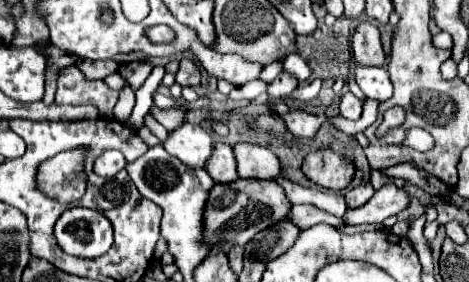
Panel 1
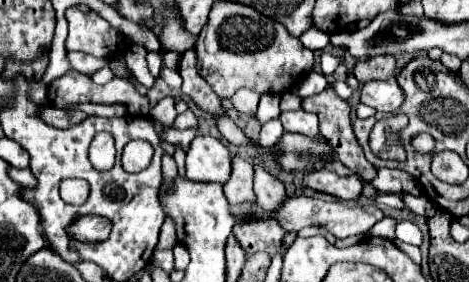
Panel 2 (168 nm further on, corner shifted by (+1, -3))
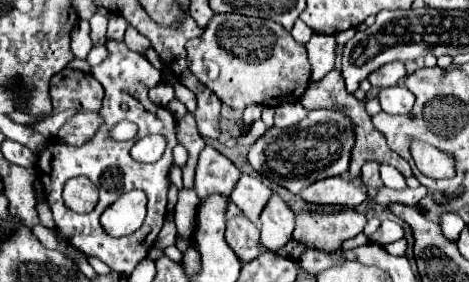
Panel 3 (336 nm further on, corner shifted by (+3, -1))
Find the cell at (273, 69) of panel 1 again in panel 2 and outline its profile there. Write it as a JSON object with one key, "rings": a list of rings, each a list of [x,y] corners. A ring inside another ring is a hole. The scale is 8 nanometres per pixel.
{"rings":[[[261,95],[259,109],[255,113],[255,119],[259,121],[259,125],[265,125],[269,119],[277,119],[279,113],[281,113],[279,95]]]}

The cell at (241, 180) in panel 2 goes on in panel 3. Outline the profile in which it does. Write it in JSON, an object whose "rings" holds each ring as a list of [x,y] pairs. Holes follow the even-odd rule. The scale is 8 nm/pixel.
{"rings":[[[243,173],[233,193],[229,195],[229,199],[245,213],[249,221],[259,225],[259,213],[269,201],[269,195],[271,195],[271,189],[267,187],[267,183],[263,183],[259,177]]]}

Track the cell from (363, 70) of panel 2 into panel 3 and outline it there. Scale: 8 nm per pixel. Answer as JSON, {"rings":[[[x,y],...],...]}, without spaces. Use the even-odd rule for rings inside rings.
{"rings":[[[393,61],[393,63],[387,63],[383,67],[379,67],[377,71],[373,71],[367,81],[373,85],[373,87],[391,87],[391,85],[397,85],[403,77],[405,77],[405,65],[401,61]]]}

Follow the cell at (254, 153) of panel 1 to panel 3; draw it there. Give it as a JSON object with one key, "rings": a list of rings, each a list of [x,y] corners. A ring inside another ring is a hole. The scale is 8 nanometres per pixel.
{"rings":[[[273,193],[261,213],[261,243],[275,251],[289,241],[293,227],[295,217],[291,207],[277,193]]]}

